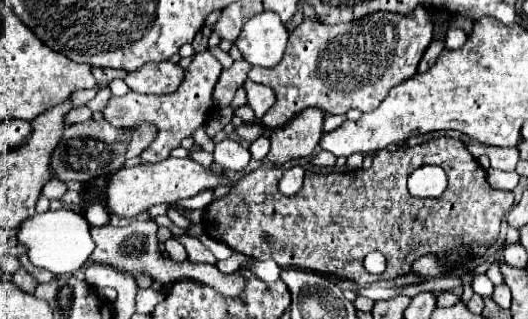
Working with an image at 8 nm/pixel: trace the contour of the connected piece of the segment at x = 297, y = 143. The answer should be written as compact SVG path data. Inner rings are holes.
M311 107L297 113L287 125L271 133L271 149L267 159L273 165L285 165L313 153L323 137L323 111Z

